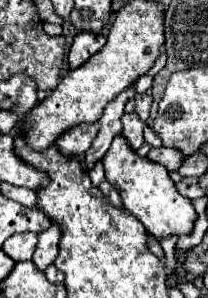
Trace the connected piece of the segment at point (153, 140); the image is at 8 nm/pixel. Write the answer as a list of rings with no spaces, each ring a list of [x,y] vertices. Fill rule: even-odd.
[[[149,118],[144,125],[143,134],[144,140],[151,147],[157,148],[162,146],[162,141],[160,137],[152,130],[153,129],[154,120]]]

